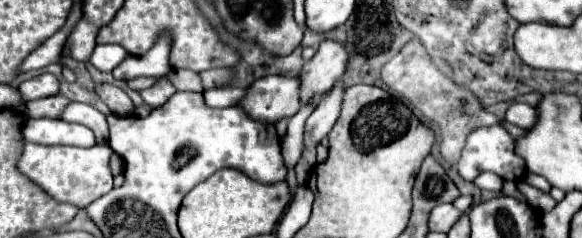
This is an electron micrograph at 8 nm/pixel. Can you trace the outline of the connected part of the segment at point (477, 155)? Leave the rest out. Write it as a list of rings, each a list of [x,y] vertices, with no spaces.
[[[488,126],[488,128],[478,128],[474,130],[468,140],[466,146],[462,150],[462,156],[458,160],[458,172],[464,180],[472,182],[478,174],[482,172],[494,172],[506,180],[512,182],[522,182],[526,178],[526,162],[522,156],[518,156],[514,152],[516,148],[516,140],[508,134],[508,130],[504,126]]]

